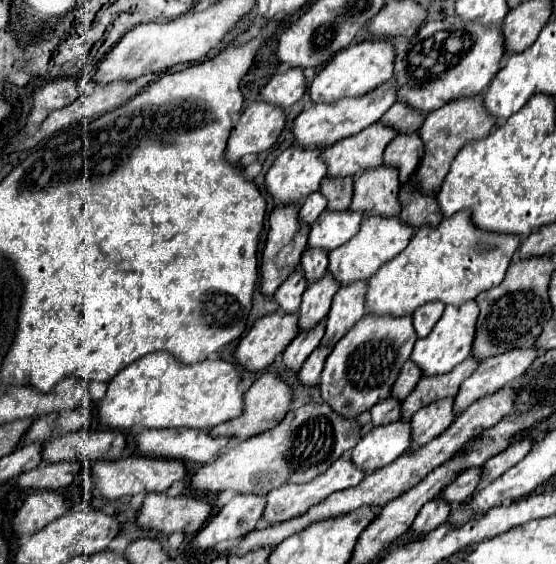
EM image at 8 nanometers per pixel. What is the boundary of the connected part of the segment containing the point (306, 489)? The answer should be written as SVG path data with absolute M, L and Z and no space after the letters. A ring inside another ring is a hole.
M339 458L323 474L319 474L311 482L307 482L307 484L283 484L281 488L267 494L267 506L263 510L263 520L265 522L283 522L287 518L295 518L299 514L305 514L311 506L315 506L317 502L321 502L329 494L357 486L361 480L363 480L363 470L353 466L351 460L347 460L347 458Z

